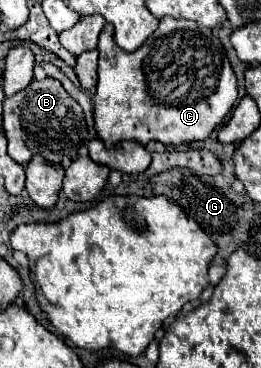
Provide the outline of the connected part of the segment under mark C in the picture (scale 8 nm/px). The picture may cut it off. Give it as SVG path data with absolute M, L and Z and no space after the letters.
M164 16L158 30L136 52L124 52L112 40L114 28L106 24L98 38L98 84L94 96L94 128L98 138L110 148L122 140L134 140L142 146L156 140L162 144L186 144L206 140L212 130L226 118L238 98L236 74L230 68L224 46L210 28L202 28L190 20Z

